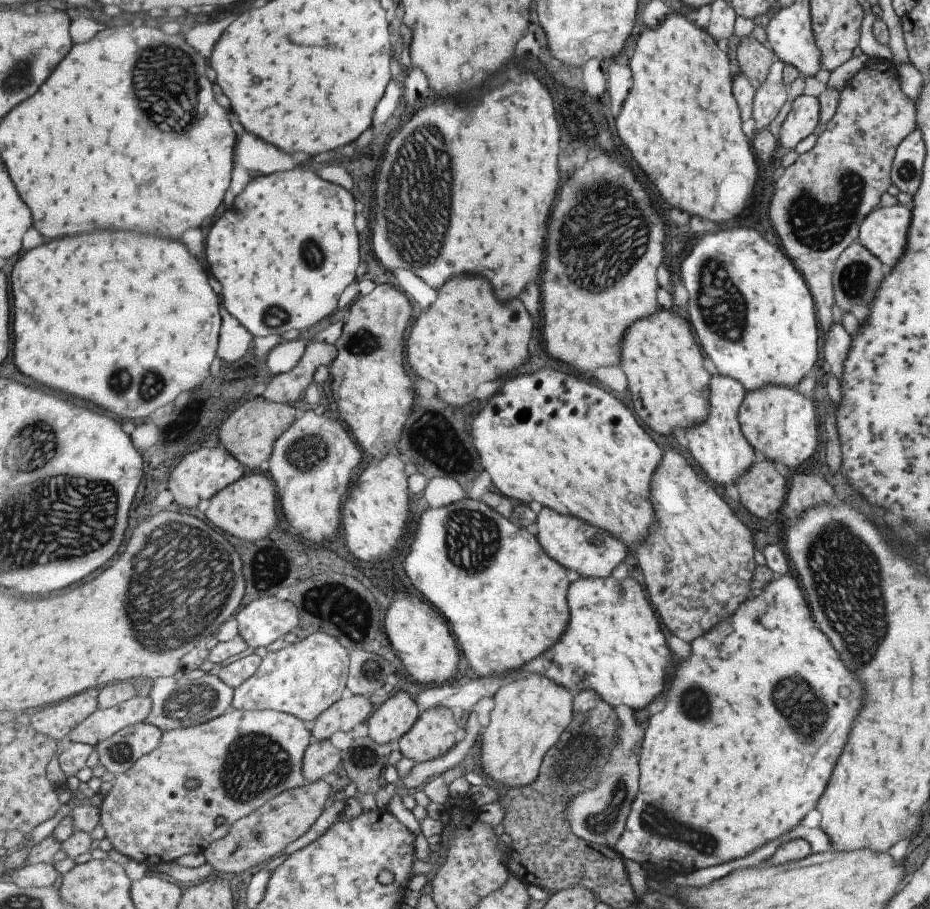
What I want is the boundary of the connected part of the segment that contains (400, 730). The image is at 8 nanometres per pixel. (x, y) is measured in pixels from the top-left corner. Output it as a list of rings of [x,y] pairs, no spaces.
[[[401,690],[395,696],[392,696],[384,702],[367,721],[368,736],[379,744],[389,744],[389,742],[397,745],[399,738],[403,734],[407,734],[413,725],[416,724],[417,719],[421,716],[419,712],[419,704],[415,702],[415,698],[411,698],[408,693]]]

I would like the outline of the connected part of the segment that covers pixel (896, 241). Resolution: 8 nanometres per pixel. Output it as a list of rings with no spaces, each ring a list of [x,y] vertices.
[[[899,204],[895,206],[883,206],[873,210],[861,222],[858,229],[858,236],[855,241],[863,246],[886,270],[891,270],[893,266],[897,266],[897,260],[901,258],[901,254],[905,252],[905,244],[907,244],[907,230],[909,230],[909,220],[911,220],[911,212]]]

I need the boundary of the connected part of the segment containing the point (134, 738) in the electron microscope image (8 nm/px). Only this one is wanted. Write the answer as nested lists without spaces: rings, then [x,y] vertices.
[[[145,721],[127,727],[123,732],[96,746],[100,764],[114,776],[124,774],[143,756],[157,749],[163,733],[158,726]]]

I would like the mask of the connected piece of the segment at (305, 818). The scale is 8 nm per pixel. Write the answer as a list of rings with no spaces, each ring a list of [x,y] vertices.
[[[317,780],[309,781],[303,786],[271,798],[265,806],[261,806],[246,818],[241,818],[241,821],[235,822],[225,838],[213,842],[204,853],[206,863],[221,873],[234,875],[255,868],[267,860],[271,861],[271,858],[274,859],[277,854],[288,849],[295,840],[299,840],[303,834],[309,832],[309,828],[319,820],[319,816],[327,806],[327,800],[334,793],[329,781]]]

